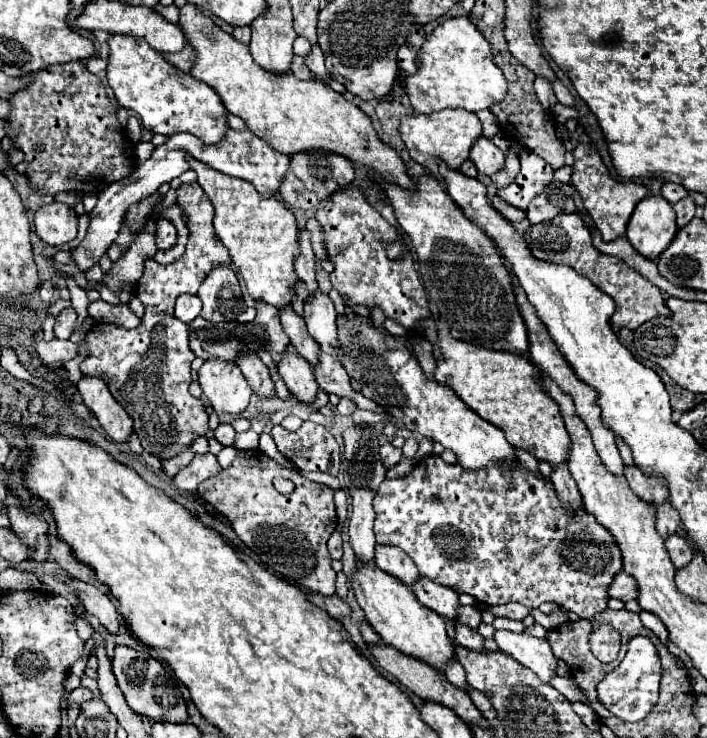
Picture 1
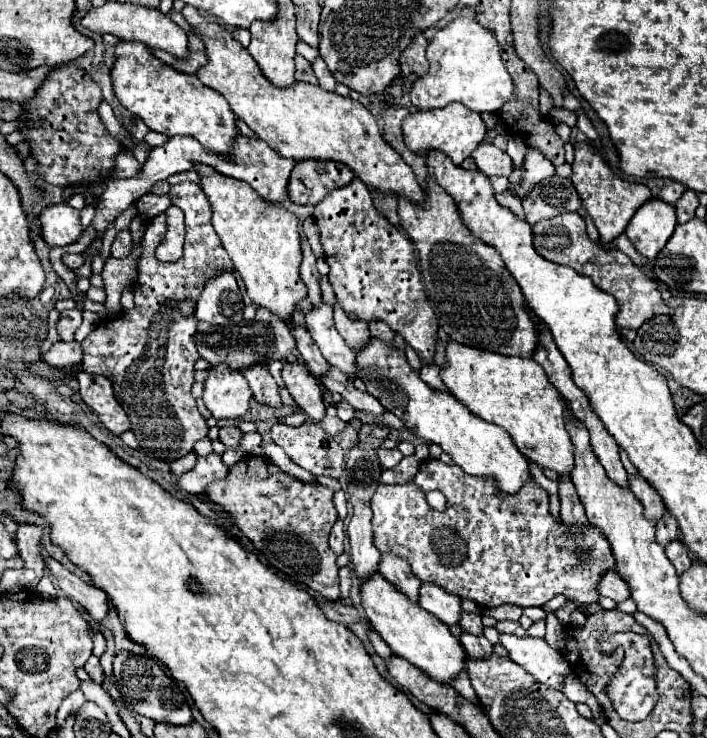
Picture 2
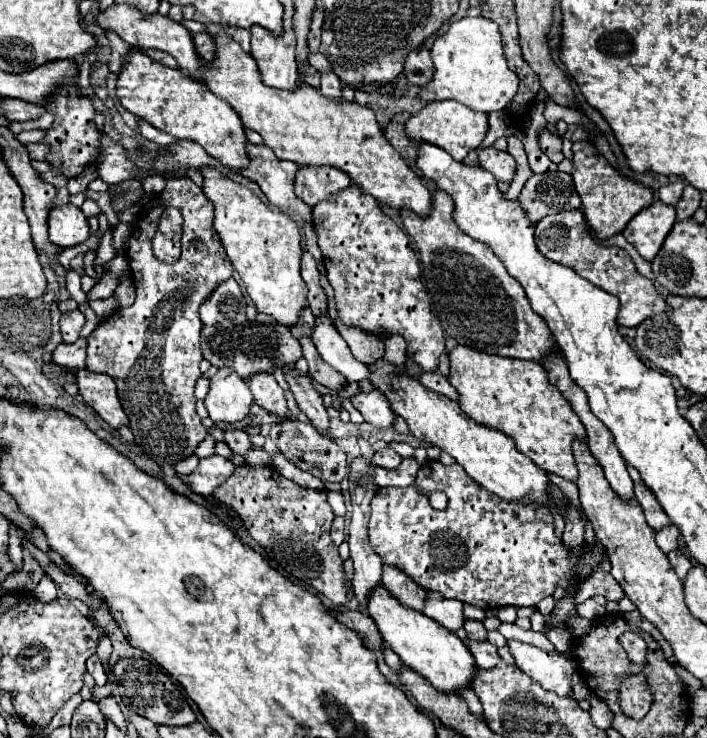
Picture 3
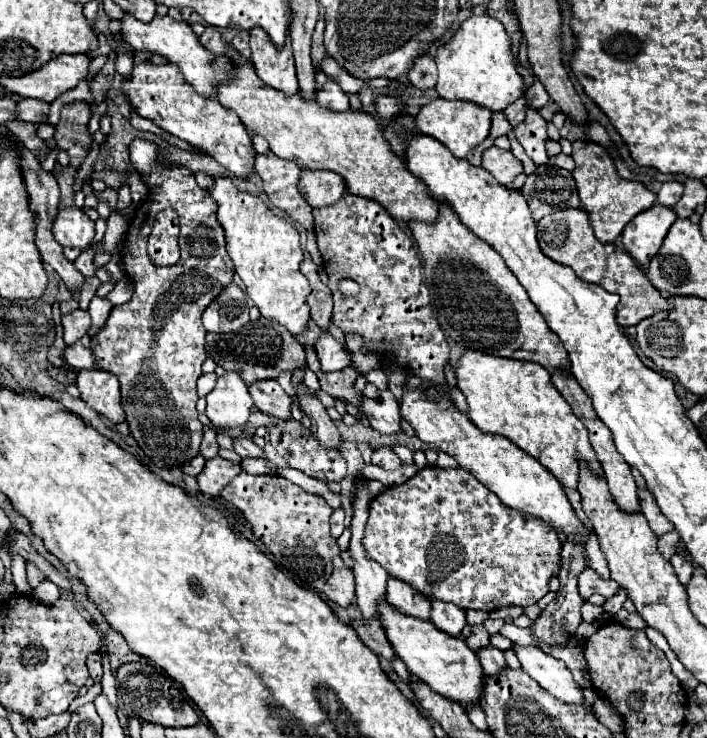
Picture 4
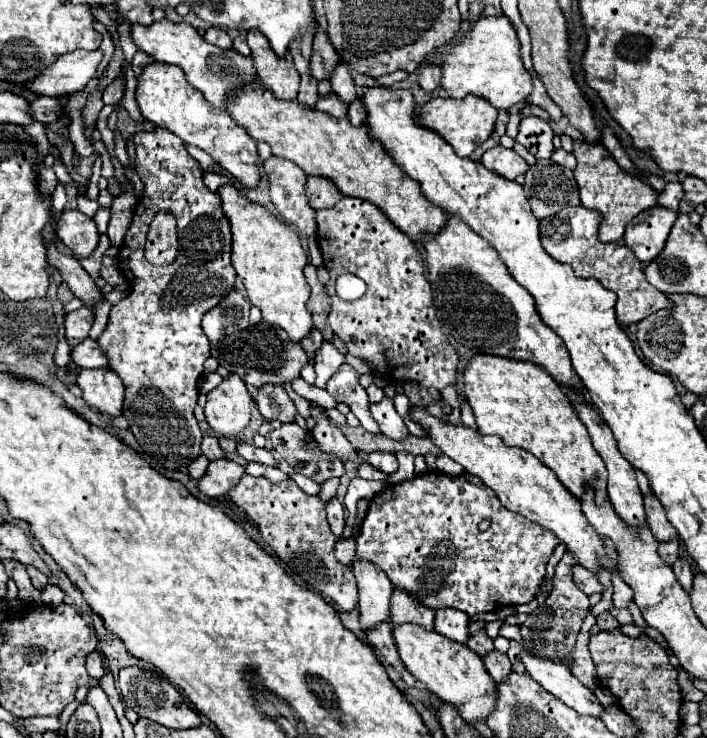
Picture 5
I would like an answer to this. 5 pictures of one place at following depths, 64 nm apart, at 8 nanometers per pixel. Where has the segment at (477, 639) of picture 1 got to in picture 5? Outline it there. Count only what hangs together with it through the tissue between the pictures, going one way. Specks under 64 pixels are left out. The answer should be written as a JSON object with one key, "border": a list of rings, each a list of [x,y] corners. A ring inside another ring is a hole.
{"border":[[[498,650],[490,652],[486,658],[484,658],[484,666],[486,670],[490,672],[490,676],[500,684],[502,680],[506,680],[506,676],[512,672],[512,666],[510,666],[510,660],[506,654],[500,654]]]}

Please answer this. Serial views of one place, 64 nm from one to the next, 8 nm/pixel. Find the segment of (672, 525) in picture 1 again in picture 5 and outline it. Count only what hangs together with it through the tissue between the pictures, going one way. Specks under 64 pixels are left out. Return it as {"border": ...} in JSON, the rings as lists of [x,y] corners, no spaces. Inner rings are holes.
{"border":[[[674,538],[670,542],[662,542],[658,546],[658,554],[668,566],[672,566],[678,560],[678,538]]]}

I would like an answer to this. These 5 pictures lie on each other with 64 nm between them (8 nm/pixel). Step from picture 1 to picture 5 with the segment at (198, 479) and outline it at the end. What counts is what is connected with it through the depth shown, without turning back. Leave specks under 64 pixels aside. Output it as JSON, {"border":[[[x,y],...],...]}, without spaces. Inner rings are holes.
{"border":[[[216,460],[216,462],[210,462],[208,472],[198,482],[198,488],[202,494],[206,494],[210,498],[226,496],[230,492],[230,488],[234,488],[234,484],[238,484],[238,480],[244,474],[246,474],[246,470],[240,464],[236,464],[232,460]]]}

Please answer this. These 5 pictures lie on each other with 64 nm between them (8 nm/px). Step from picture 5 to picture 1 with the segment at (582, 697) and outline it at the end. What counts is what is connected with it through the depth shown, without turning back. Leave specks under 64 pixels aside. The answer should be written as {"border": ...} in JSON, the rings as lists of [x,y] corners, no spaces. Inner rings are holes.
{"border":[[[496,630],[494,640],[502,652],[510,654],[522,666],[530,668],[542,682],[550,682],[552,678],[556,678],[560,660],[550,652],[550,644],[544,638],[540,640],[528,634]]]}

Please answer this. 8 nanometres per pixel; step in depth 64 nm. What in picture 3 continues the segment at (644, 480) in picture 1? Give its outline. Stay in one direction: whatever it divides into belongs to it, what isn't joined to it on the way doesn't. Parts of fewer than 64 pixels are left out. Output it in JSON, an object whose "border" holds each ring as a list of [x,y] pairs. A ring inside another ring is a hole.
{"border":[[[634,484],[634,494],[636,494],[636,500],[642,506],[646,522],[652,530],[658,532],[658,528],[664,528],[664,524],[670,524],[670,518],[666,516],[666,512],[662,512],[662,506],[658,504],[656,496],[644,484]]]}

